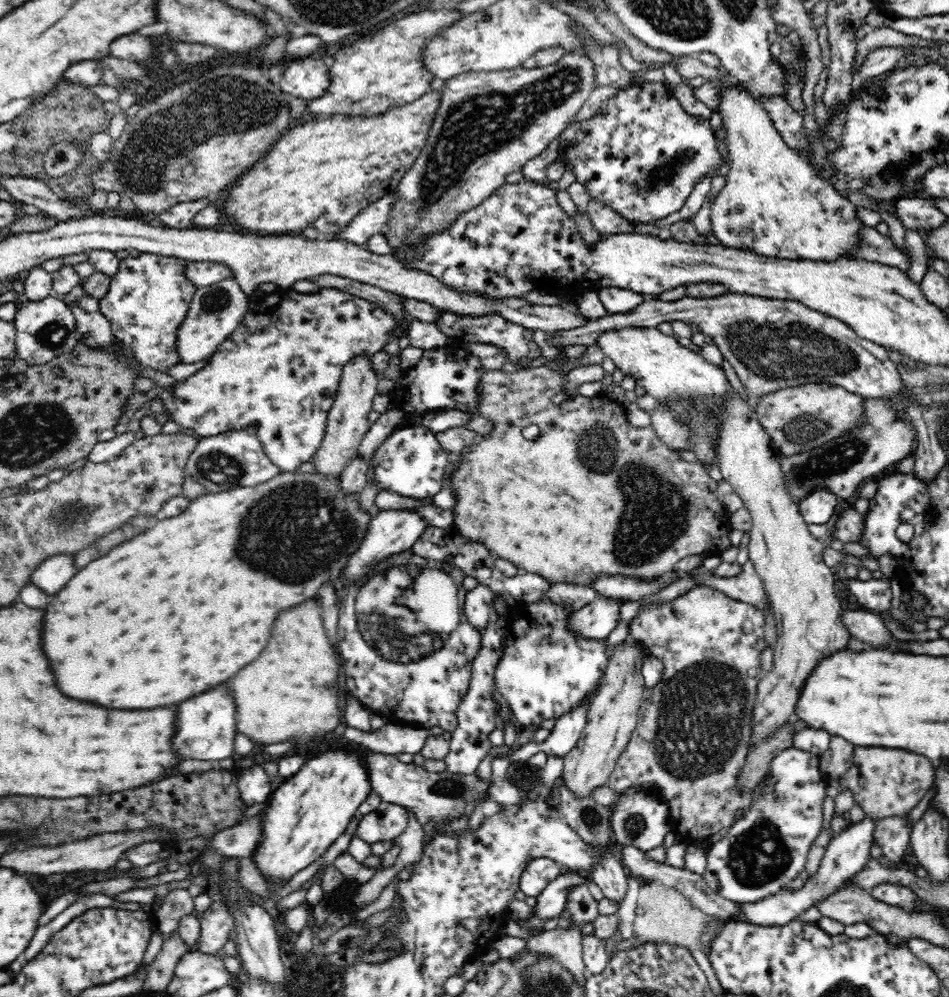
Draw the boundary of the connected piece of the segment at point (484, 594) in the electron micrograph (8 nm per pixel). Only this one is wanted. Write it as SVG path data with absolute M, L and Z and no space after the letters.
M477 585L462 599L463 613L478 630L484 631L494 610L494 593L486 585Z

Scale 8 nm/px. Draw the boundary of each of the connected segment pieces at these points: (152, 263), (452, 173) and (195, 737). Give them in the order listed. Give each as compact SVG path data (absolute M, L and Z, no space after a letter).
M140 253L137 257L129 256L121 260L116 276L110 280L108 293L99 301L99 312L111 322L118 342L131 352L139 364L160 372L166 372L170 366L180 362L176 349L177 331L198 288L186 277L186 267L188 261L176 256L150 253Z
M576 48L566 51L558 62L546 67L470 71L449 78L441 89L442 100L425 147L400 178L394 190L396 202L392 204L388 220L380 232L388 241L394 258L408 270L414 268L419 250L433 234L447 231L460 215L481 205L506 183L508 174L520 171L552 140L558 139L563 130L577 120L576 114L598 87L594 69L595 65L587 54Z
M216 686L210 692L198 694L196 698L184 700L180 704L178 728L174 746L186 759L203 759L218 762L232 756L237 730L237 708L230 690L226 686Z

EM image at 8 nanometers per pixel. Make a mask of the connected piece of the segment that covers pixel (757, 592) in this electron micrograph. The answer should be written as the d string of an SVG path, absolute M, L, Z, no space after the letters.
M748 559L740 565L741 571L732 577L712 577L701 567L694 569L699 574L699 585L707 584L734 600L755 606L761 611L772 611L769 595L764 588L753 562Z

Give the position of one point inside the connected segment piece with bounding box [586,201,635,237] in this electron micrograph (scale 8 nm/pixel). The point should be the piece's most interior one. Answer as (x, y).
(607, 222)

